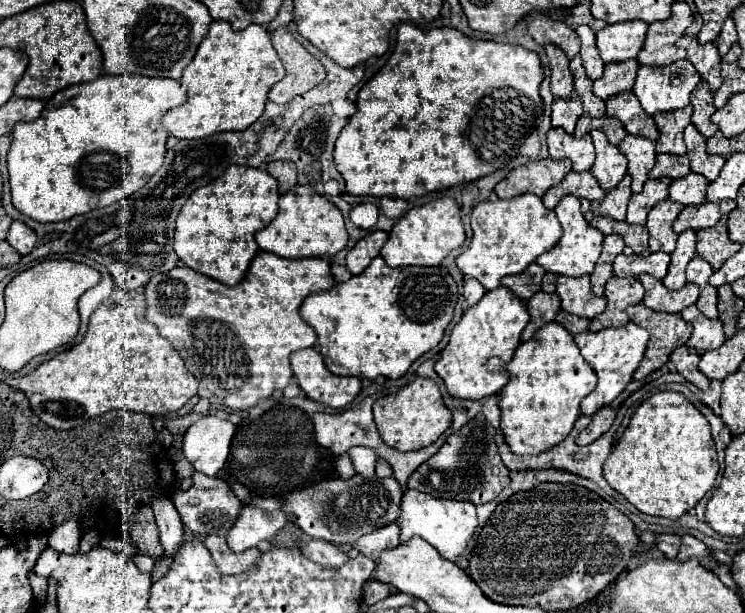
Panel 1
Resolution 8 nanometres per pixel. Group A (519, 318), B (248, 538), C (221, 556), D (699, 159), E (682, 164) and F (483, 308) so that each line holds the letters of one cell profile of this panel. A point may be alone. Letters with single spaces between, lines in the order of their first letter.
A F
B
C
D
E

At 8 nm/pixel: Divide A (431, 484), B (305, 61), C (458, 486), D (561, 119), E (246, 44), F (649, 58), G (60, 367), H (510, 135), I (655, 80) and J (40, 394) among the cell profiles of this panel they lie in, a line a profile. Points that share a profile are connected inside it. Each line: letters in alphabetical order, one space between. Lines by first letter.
A C
B
D
E
F
G J
H
I

